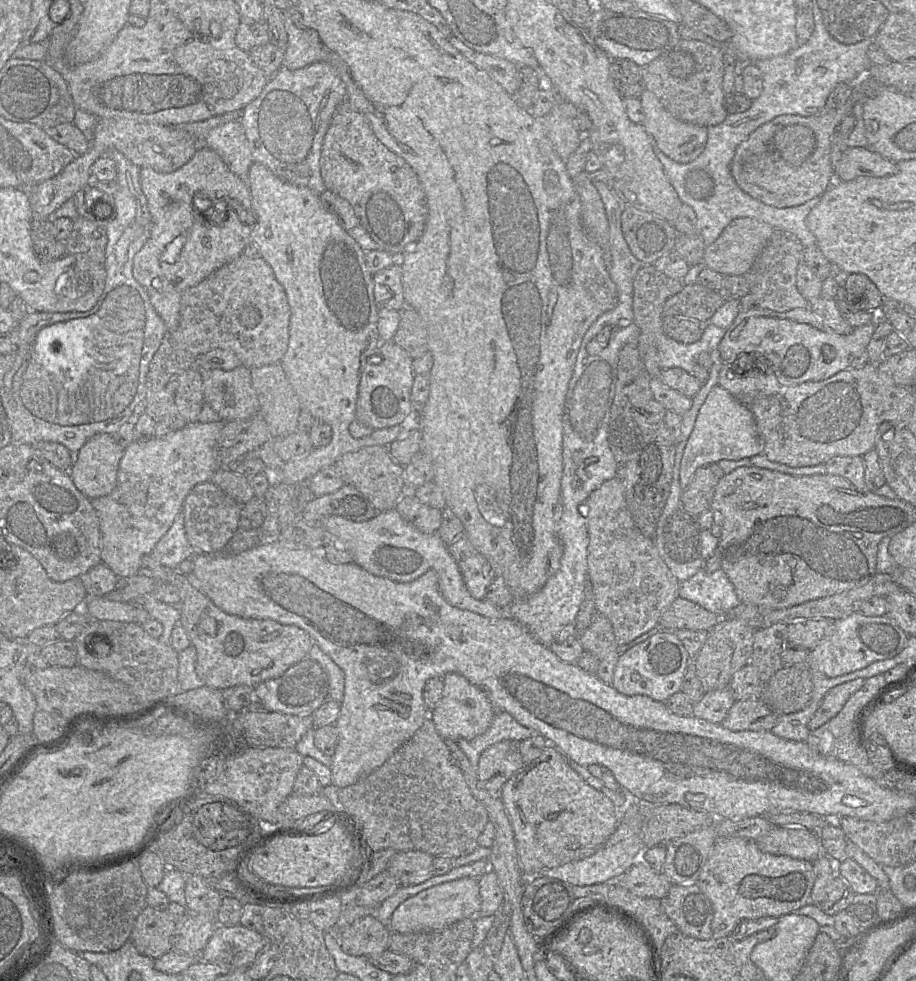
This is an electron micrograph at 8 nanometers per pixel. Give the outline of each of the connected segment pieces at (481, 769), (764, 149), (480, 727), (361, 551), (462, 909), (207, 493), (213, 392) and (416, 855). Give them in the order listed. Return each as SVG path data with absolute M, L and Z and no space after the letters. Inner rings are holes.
M504 740L483 751L476 766L482 788L500 796L503 785L524 765L520 741Z
M866 73L865 80L854 85L849 99L835 110L809 117L794 114L781 115L759 126L735 150L731 173L737 185L754 199L777 208L798 206L814 197L820 197L835 180L835 169L831 163L833 134L843 119L852 113L853 106L873 94L878 86L883 85L871 80Z
M447 673L442 680L444 684L442 698L428 715L433 720L439 735L445 740L458 741L459 739L472 740L483 734L496 714L496 709L486 693L458 673Z
M395 508L379 512L364 522L353 522L331 515L325 517L320 526L351 554L354 563L373 575L404 583L411 582L433 569L438 574L439 590L449 604L491 619L507 615L507 609L501 609L486 599L477 600L471 596L456 561L437 532L421 532L403 519Z
M461 878L433 886L403 901L393 912L388 928L402 934L440 930L460 920L476 918L480 909L479 880Z
M211 480L197 484L184 500L186 537L197 553L222 552L239 528L240 505Z
M241 365L233 370L203 370L201 375L205 402L216 411L221 420L247 420L259 414L259 401L252 384L251 369Z
M418 850L399 851L392 857L386 870L398 880L400 886L417 885L432 877L433 859L432 855Z

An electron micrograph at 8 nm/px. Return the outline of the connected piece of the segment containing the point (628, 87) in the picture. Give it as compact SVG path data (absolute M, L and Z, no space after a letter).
M611 59L610 75L623 98L635 98L645 90L642 67L628 59Z

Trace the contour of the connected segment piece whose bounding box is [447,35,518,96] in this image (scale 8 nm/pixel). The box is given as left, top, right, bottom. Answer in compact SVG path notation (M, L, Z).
M454 35L447 38L449 43L466 59L487 72L509 95L516 91L517 65L503 58L477 52Z

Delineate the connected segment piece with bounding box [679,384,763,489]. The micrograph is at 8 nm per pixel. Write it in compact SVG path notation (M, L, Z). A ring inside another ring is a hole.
M719 384L714 386L697 415L694 428L685 444L679 468L679 482L682 489L689 484L694 472L720 460L741 460L763 454L751 411Z

